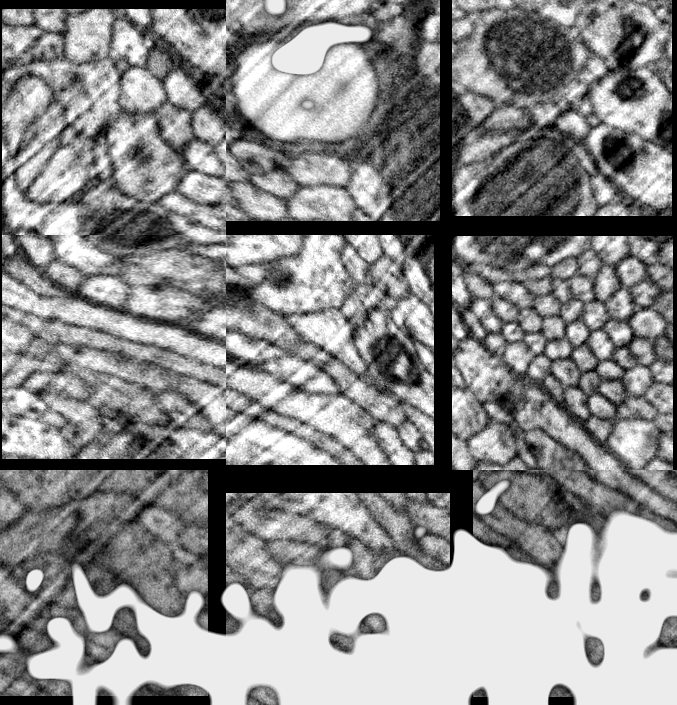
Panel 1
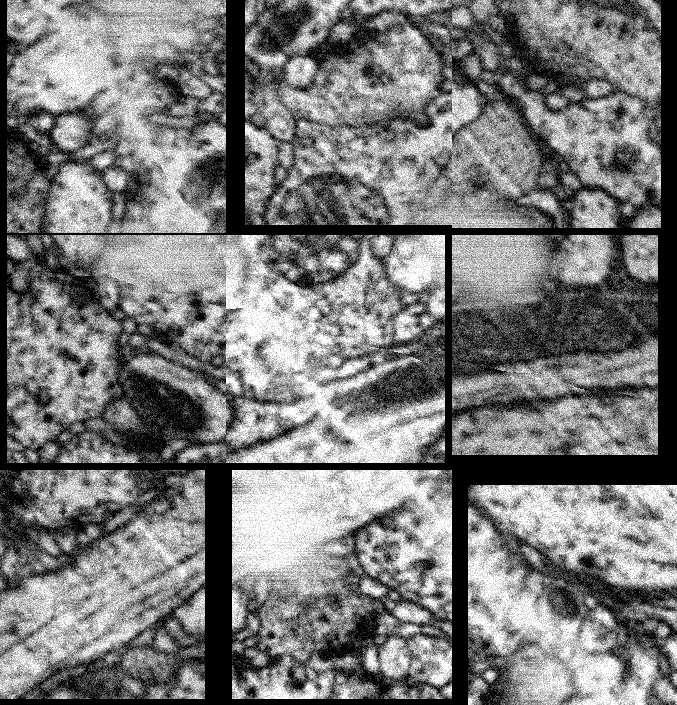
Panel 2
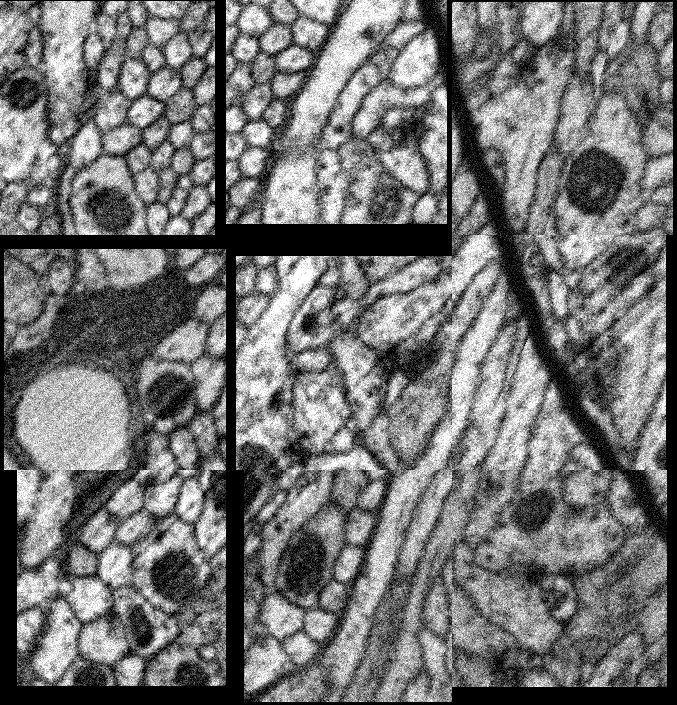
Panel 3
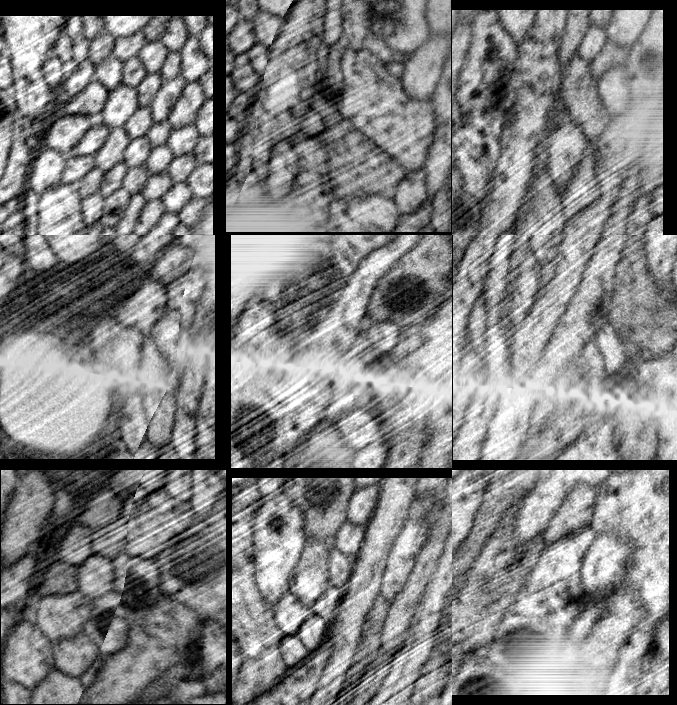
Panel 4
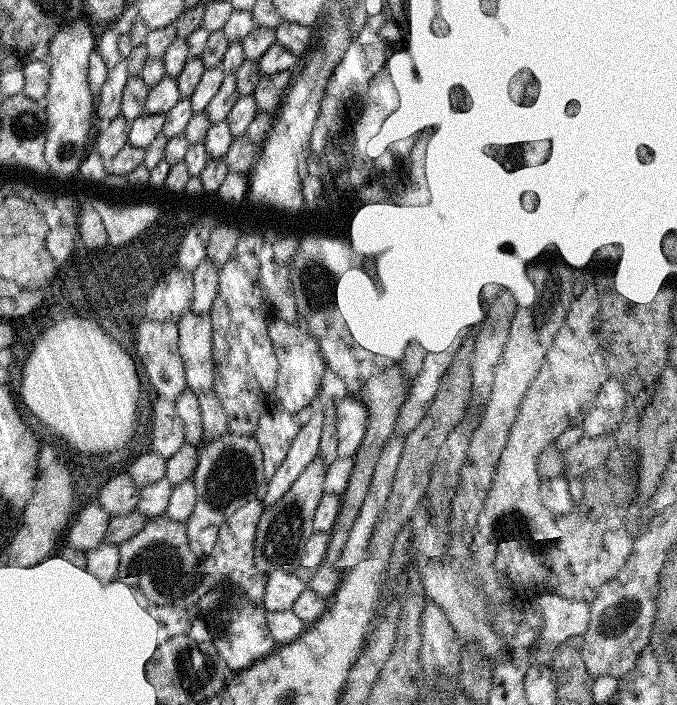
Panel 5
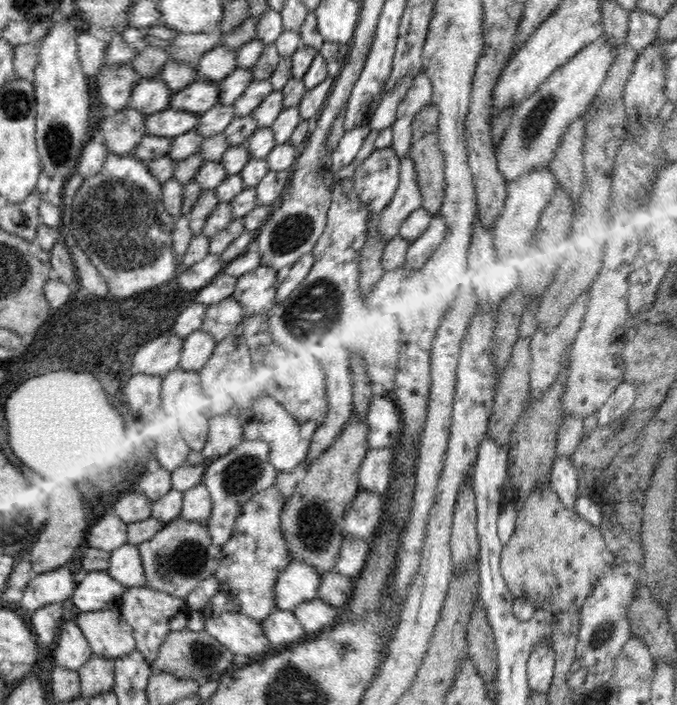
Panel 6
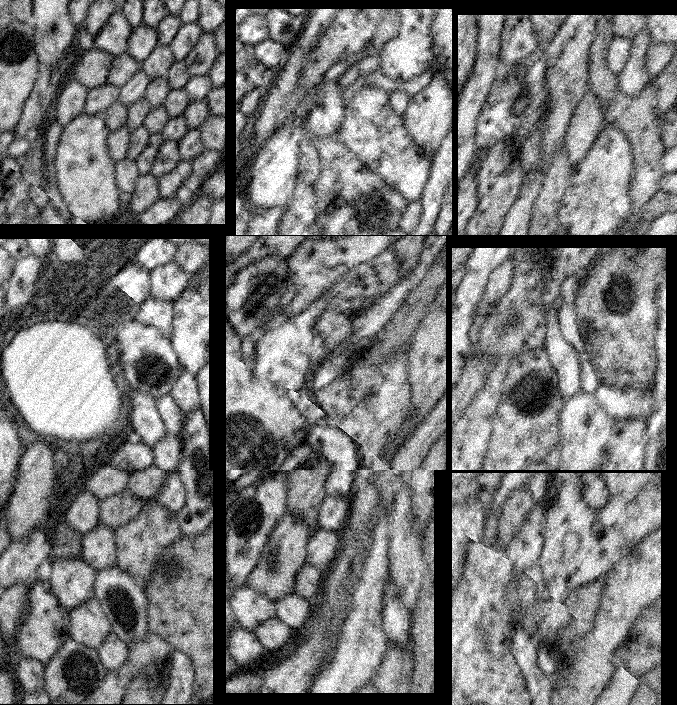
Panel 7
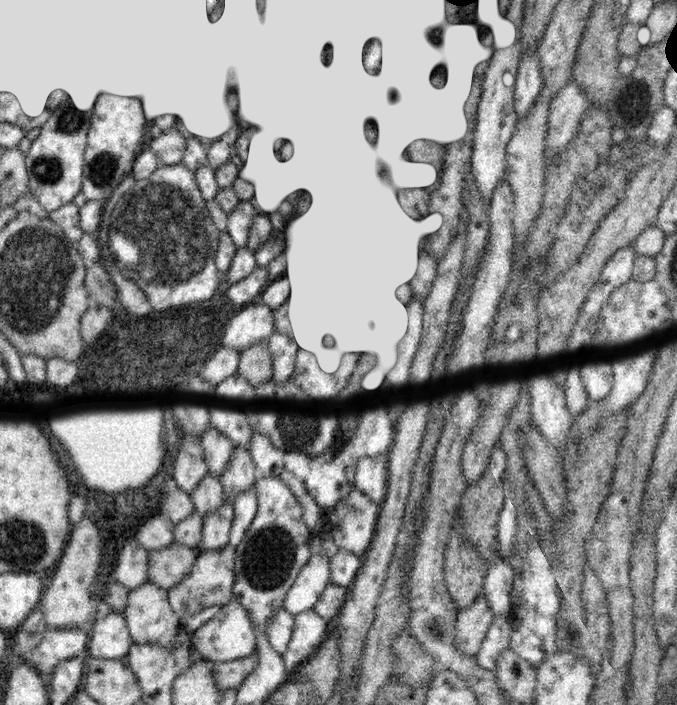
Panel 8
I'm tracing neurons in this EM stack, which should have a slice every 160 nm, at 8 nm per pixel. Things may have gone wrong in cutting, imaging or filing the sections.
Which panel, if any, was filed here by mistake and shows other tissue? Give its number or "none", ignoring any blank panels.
2

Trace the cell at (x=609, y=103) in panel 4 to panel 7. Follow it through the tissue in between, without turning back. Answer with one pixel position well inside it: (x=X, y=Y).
(x=632, y=81)

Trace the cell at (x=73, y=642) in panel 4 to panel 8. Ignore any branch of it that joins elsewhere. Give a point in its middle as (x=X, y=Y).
(x=112, y=684)

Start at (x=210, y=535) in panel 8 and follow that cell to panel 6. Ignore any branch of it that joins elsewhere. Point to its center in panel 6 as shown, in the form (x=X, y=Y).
(x=196, y=505)

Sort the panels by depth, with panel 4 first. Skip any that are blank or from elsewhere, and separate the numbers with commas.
4, 7, 3, 5, 6, 1, 8

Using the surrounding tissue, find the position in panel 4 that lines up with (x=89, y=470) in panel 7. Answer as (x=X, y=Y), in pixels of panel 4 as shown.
(x=91, y=510)

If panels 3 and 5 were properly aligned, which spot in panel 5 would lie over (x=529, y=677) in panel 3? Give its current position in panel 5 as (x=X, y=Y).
(x=534, y=701)

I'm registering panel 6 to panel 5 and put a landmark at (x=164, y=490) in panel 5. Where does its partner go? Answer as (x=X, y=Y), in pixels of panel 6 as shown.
(x=166, y=490)

